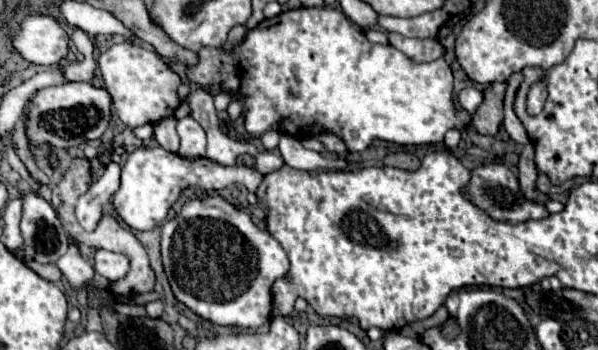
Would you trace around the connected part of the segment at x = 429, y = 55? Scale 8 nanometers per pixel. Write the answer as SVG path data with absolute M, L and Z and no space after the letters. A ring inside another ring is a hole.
M390 32L388 38L390 38L390 44L400 52L404 52L412 62L430 62L444 56L444 48L440 46L438 40L432 40L432 38L426 38L426 40L406 38L396 32Z

